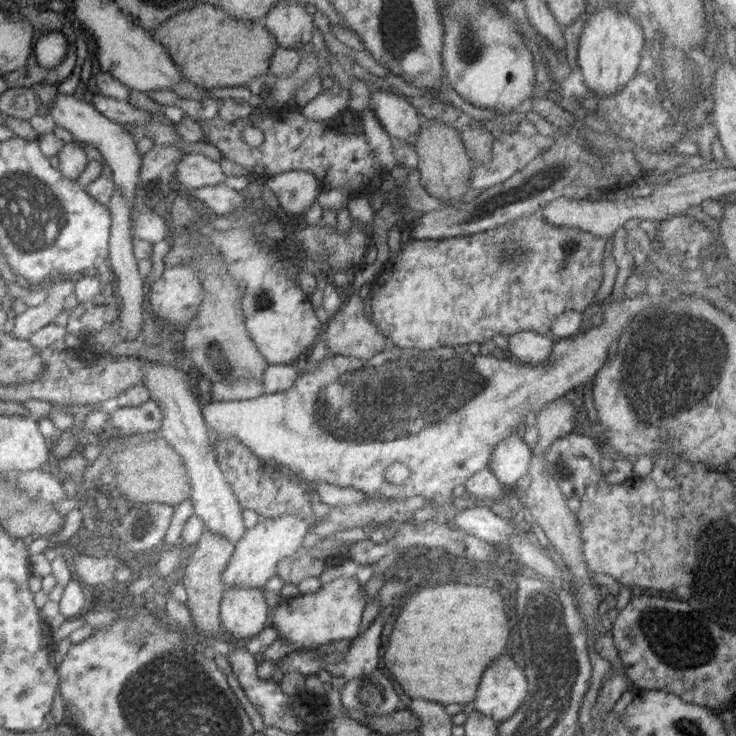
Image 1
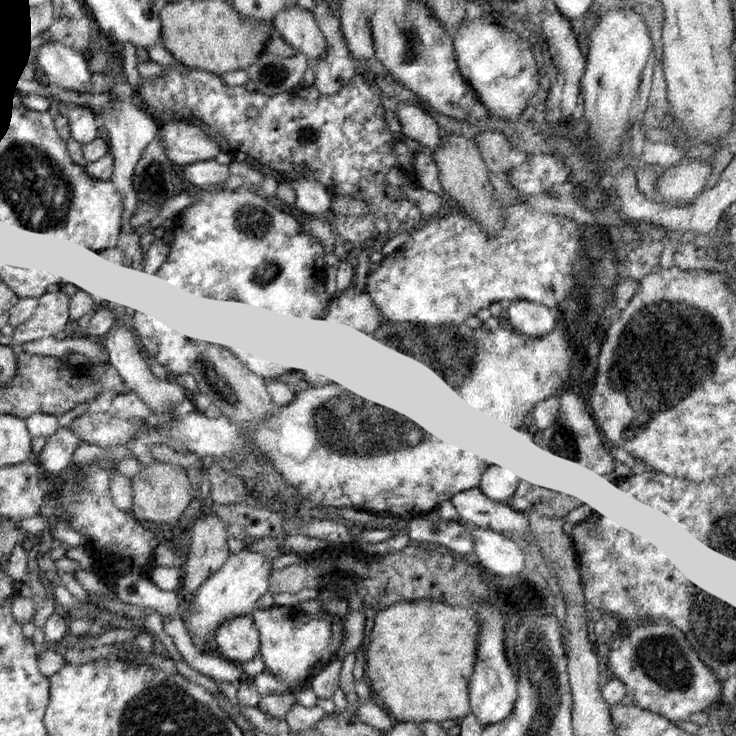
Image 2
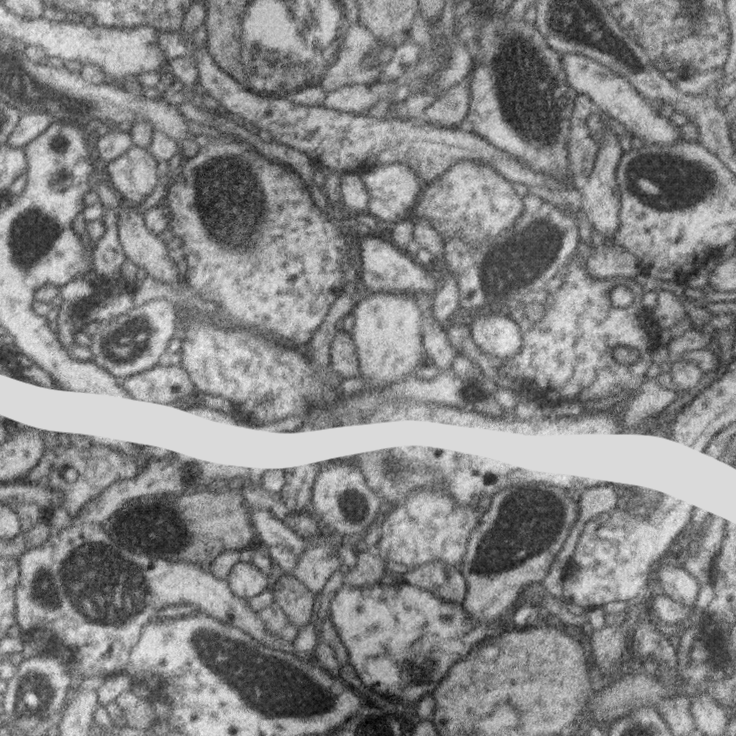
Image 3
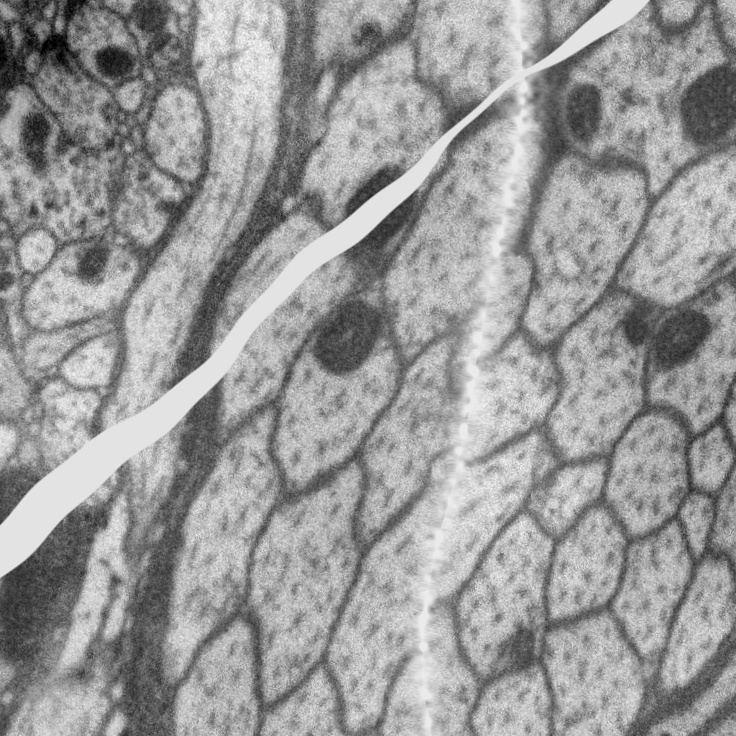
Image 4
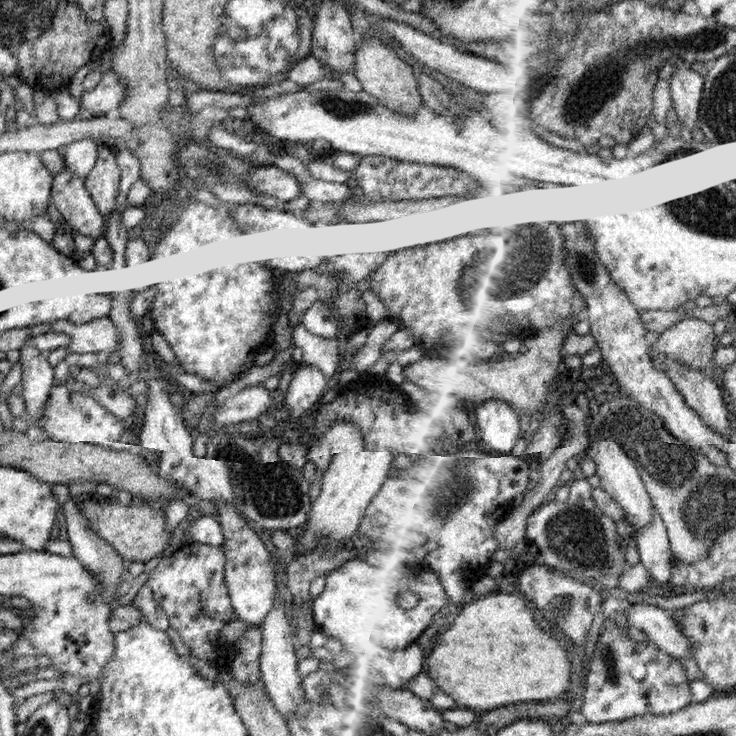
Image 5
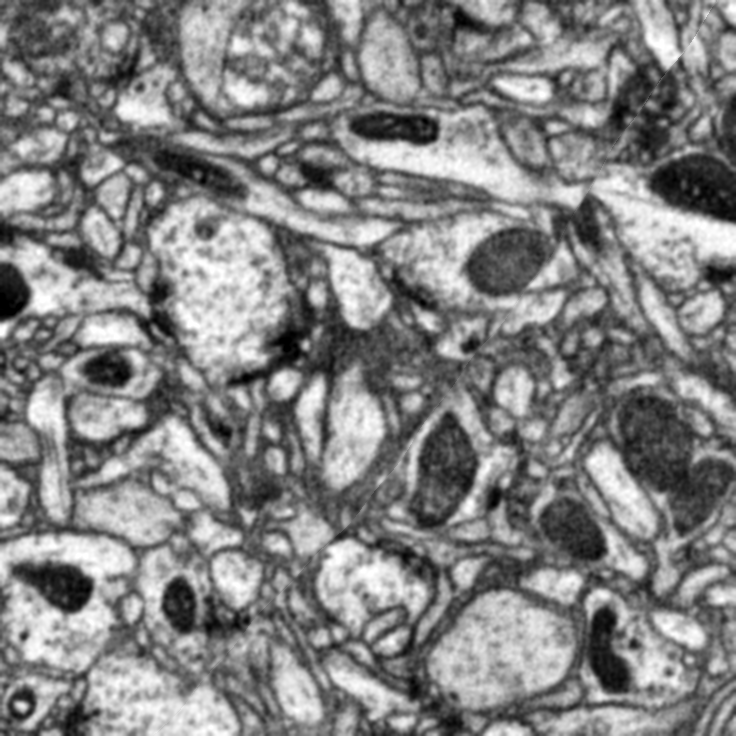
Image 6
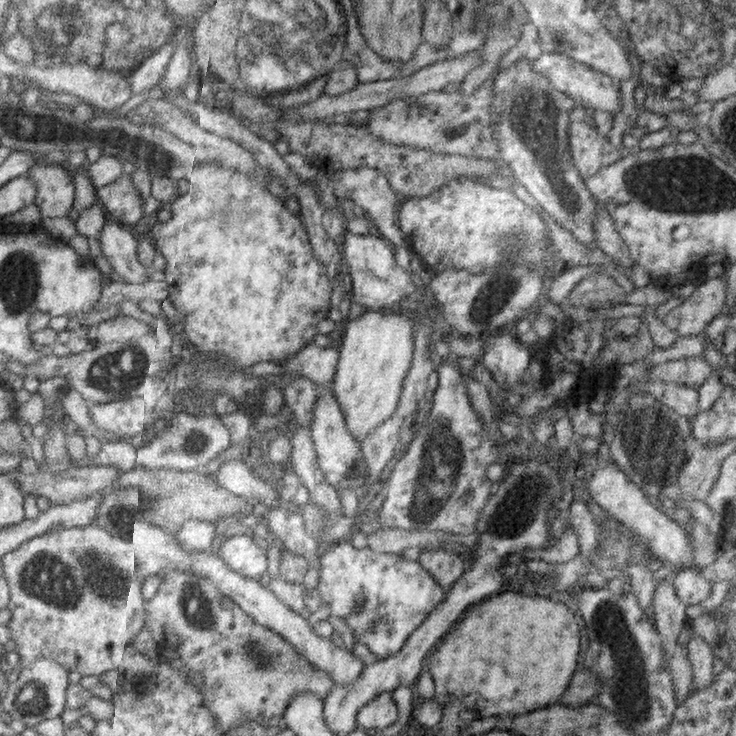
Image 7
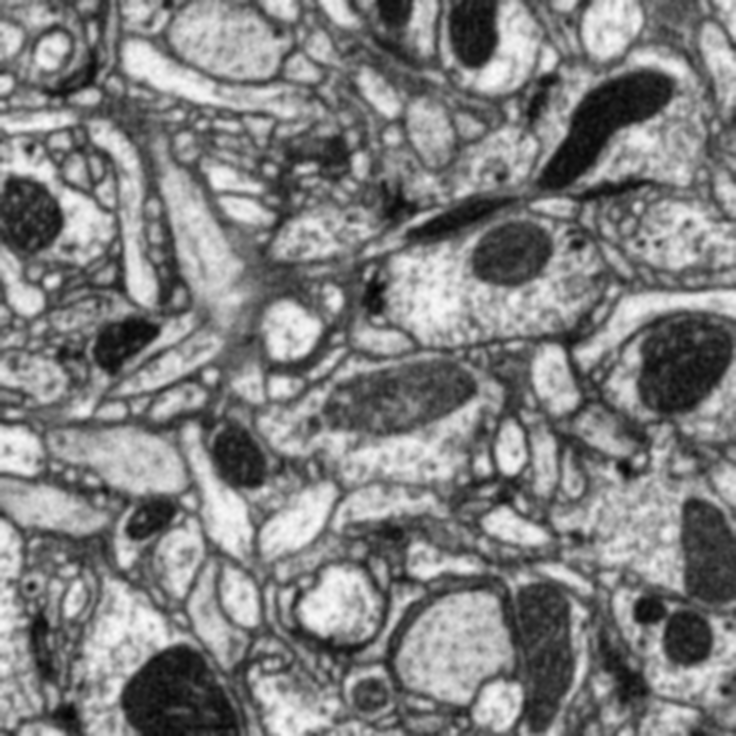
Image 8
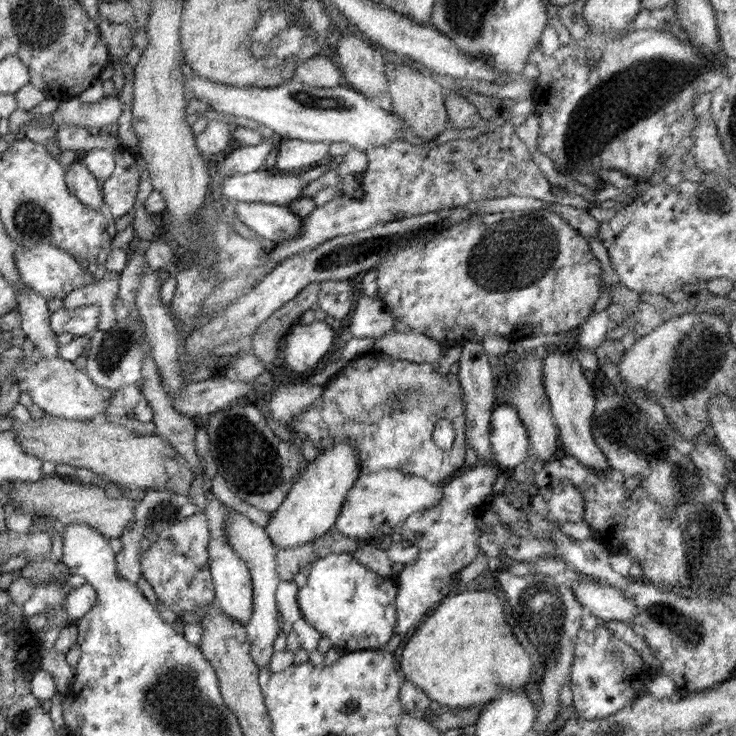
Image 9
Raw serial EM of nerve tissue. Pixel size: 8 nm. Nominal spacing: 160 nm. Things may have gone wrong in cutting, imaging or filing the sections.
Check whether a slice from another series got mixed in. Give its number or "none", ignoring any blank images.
4

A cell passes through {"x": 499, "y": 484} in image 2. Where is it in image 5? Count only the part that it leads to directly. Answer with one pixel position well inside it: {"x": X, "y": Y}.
{"x": 498, "y": 421}

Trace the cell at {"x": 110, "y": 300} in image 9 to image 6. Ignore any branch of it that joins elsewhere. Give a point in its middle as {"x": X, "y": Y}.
{"x": 113, "y": 329}

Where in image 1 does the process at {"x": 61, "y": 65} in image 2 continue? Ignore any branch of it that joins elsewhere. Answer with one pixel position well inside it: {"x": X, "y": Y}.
{"x": 88, "y": 126}

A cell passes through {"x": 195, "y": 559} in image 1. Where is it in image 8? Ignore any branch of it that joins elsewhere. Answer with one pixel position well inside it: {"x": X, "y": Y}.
{"x": 230, "y": 645}

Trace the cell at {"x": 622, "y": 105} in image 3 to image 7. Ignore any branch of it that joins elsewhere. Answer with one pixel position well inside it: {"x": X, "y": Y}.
{"x": 592, "y": 89}

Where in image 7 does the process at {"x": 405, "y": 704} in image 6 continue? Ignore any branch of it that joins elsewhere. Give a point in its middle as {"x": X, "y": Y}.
{"x": 77, "y": 597}

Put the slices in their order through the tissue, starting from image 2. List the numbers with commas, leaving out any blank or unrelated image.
2, 1, 8, 9, 5, 6, 7, 3

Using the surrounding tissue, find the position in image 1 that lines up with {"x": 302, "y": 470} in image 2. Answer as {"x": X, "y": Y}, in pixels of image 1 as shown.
{"x": 309, "y": 455}

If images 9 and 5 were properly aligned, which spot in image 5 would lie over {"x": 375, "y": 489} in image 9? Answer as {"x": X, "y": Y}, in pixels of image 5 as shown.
{"x": 390, "y": 505}

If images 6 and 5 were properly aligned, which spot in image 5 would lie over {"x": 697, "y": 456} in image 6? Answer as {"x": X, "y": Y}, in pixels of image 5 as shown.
{"x": 711, "y": 474}

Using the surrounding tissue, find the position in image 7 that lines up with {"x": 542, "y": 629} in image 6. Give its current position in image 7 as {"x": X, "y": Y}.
{"x": 536, "y": 627}

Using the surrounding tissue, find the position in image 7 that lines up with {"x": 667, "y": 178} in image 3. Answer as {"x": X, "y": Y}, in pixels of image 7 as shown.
{"x": 666, "y": 184}

